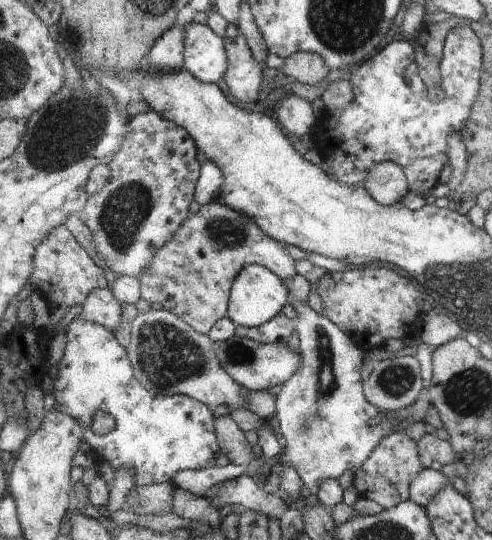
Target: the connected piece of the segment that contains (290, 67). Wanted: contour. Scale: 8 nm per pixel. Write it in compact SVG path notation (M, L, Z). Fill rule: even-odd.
M296 52L284 60L282 69L285 75L307 85L322 83L331 71L325 61L315 53Z

